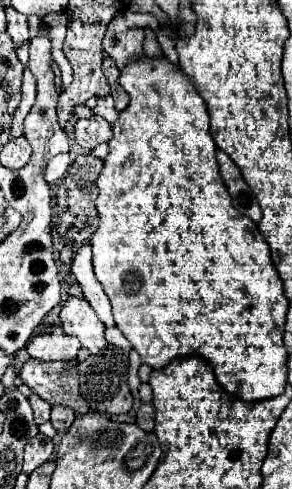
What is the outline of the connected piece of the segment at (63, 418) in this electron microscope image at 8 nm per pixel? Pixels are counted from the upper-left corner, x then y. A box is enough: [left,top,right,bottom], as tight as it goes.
[51,406,75,430]

